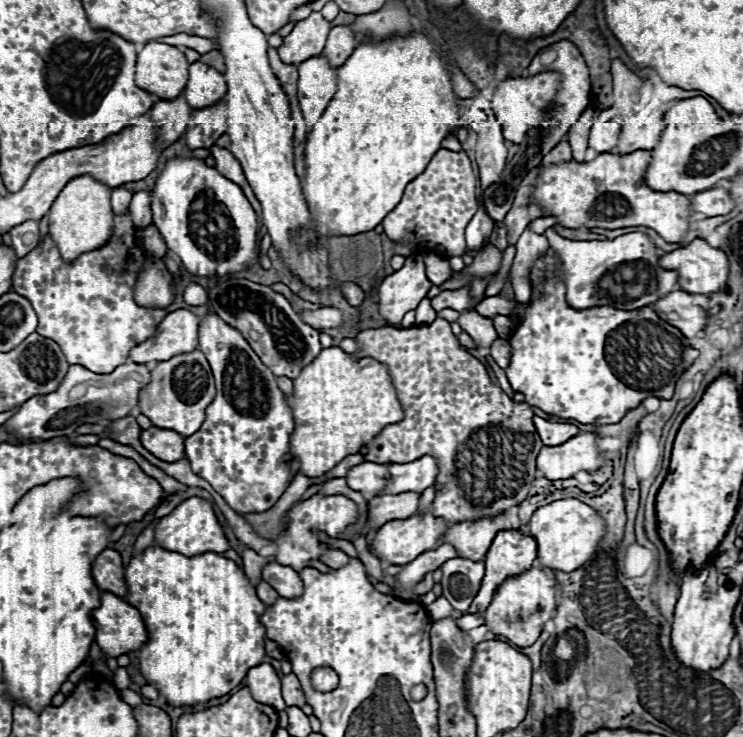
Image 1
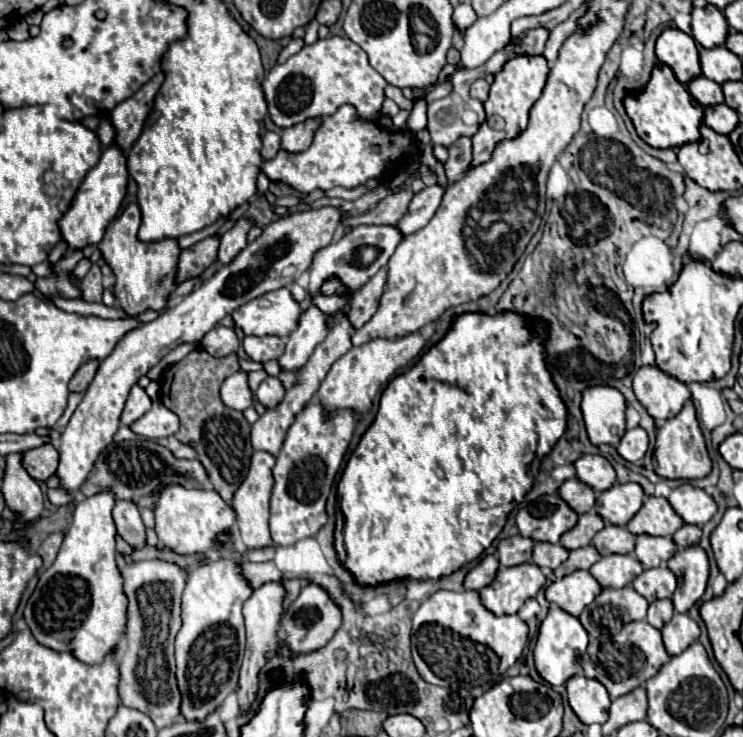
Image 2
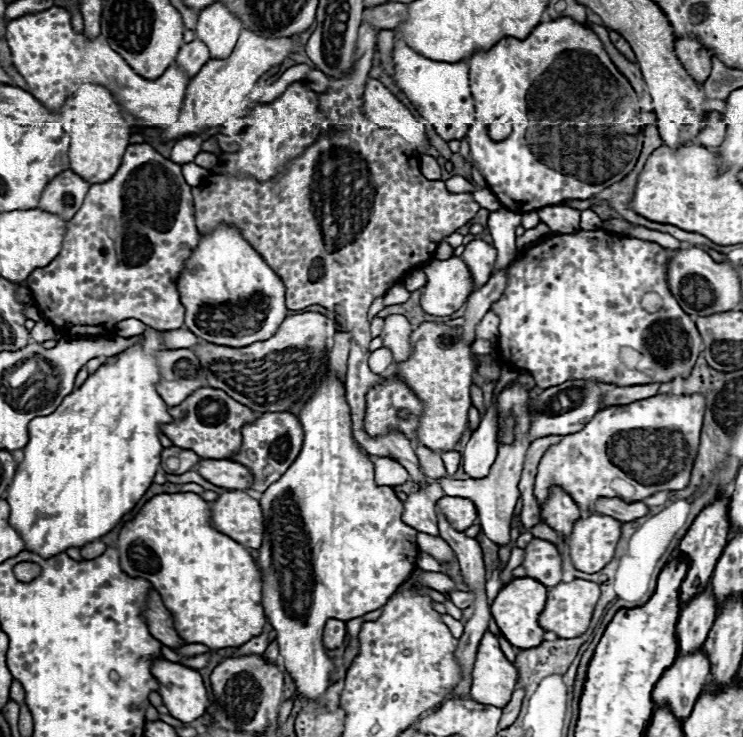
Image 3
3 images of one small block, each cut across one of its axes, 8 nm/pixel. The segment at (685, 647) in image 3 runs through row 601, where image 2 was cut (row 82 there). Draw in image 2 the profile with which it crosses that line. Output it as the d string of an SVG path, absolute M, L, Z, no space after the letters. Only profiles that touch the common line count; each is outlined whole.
M706 76L694 78L686 88L688 88L688 92L690 92L704 108L716 106L716 104L724 104L724 94L722 94L720 84L708 80Z

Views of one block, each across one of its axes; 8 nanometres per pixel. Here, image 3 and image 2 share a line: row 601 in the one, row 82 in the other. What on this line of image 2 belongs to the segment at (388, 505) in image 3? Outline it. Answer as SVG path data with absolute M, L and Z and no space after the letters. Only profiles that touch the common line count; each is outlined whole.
M342 36L318 38L314 44L304 46L284 64L276 64L262 82L270 120L278 128L292 128L308 118L332 116L342 104L352 104L356 116L368 120L380 112L386 86L388 82L366 62L366 52Z

